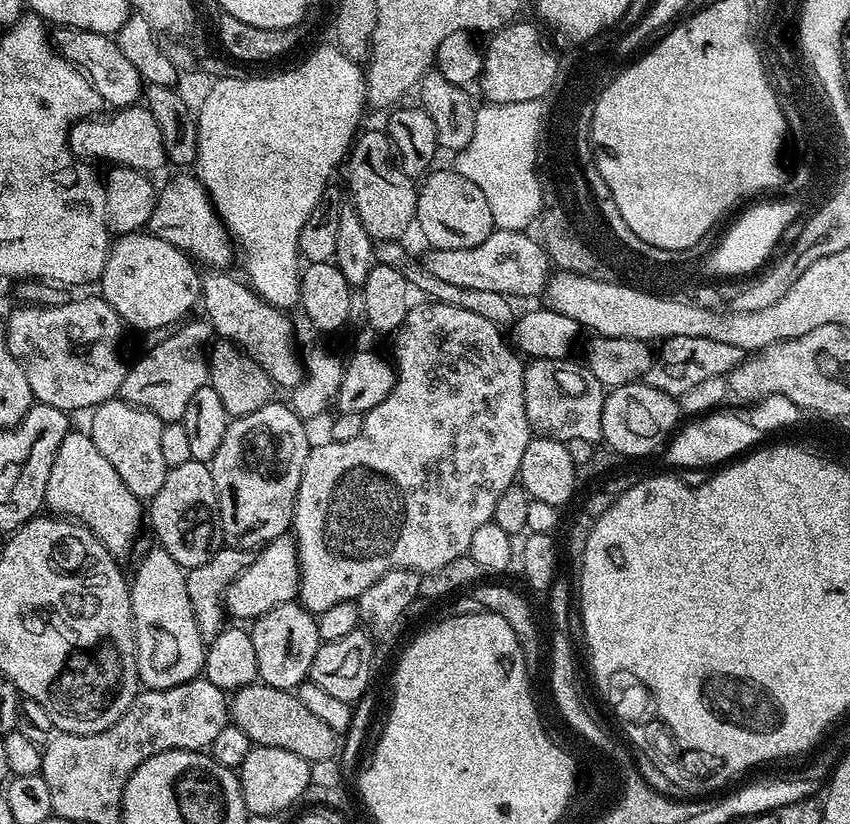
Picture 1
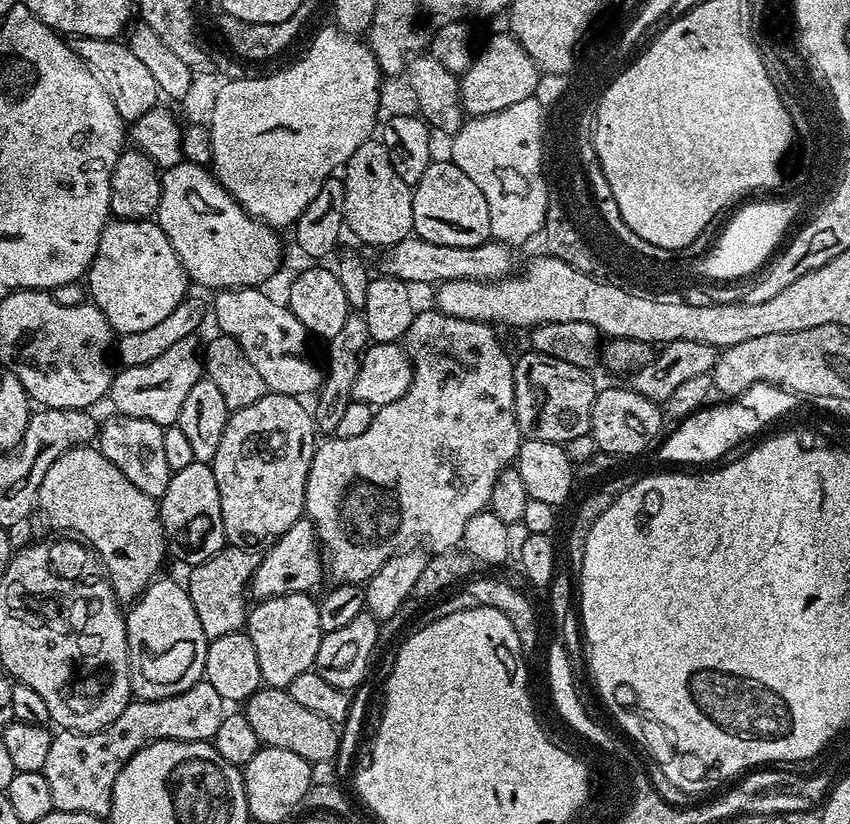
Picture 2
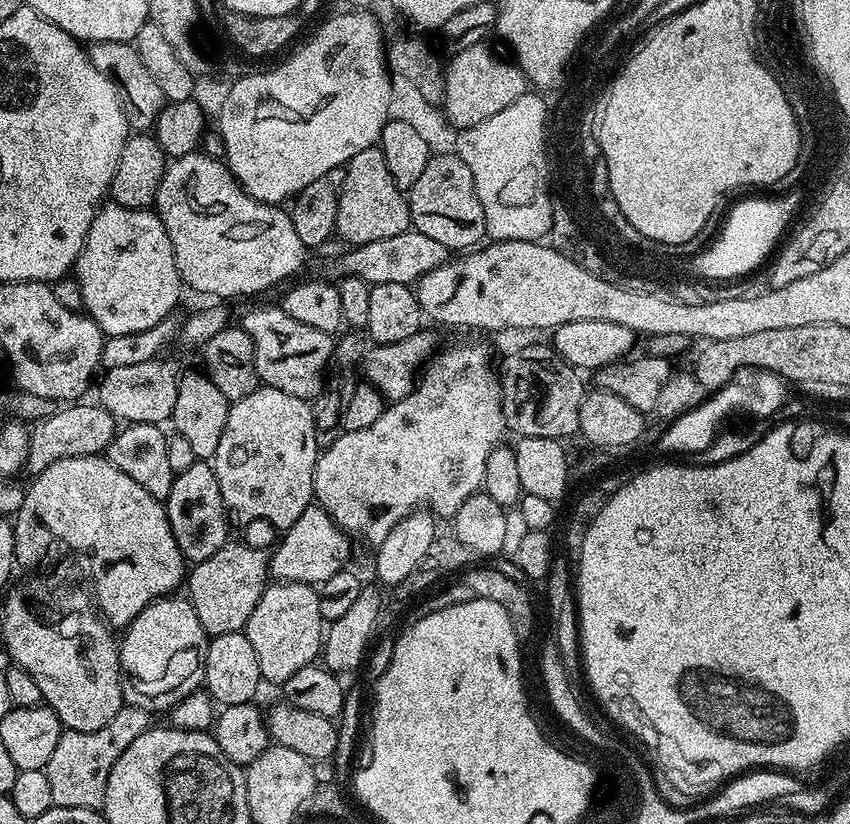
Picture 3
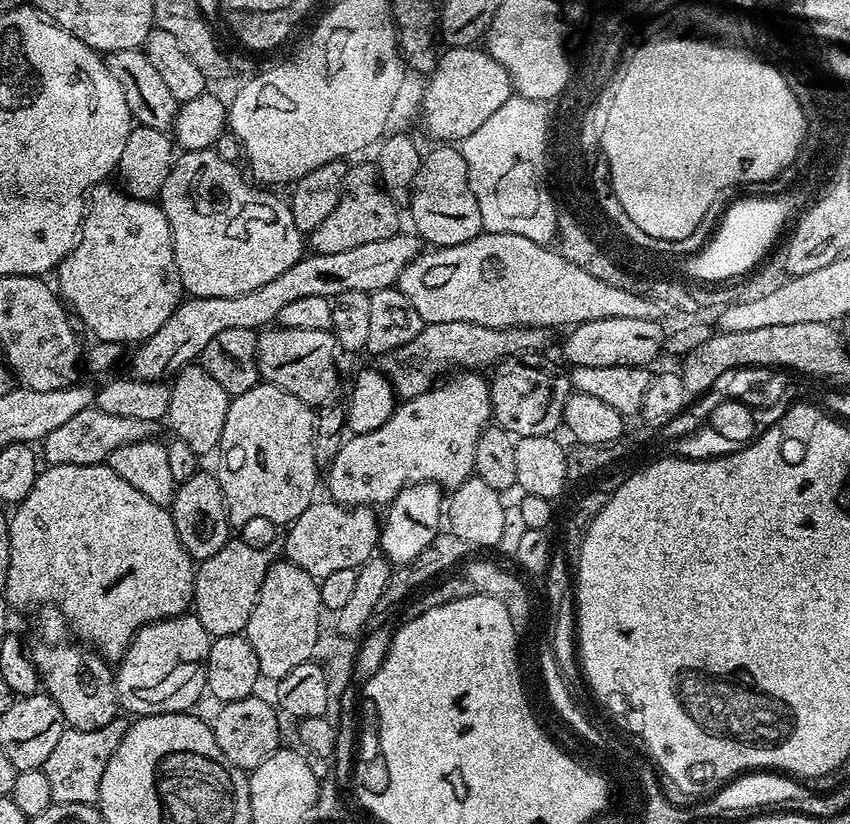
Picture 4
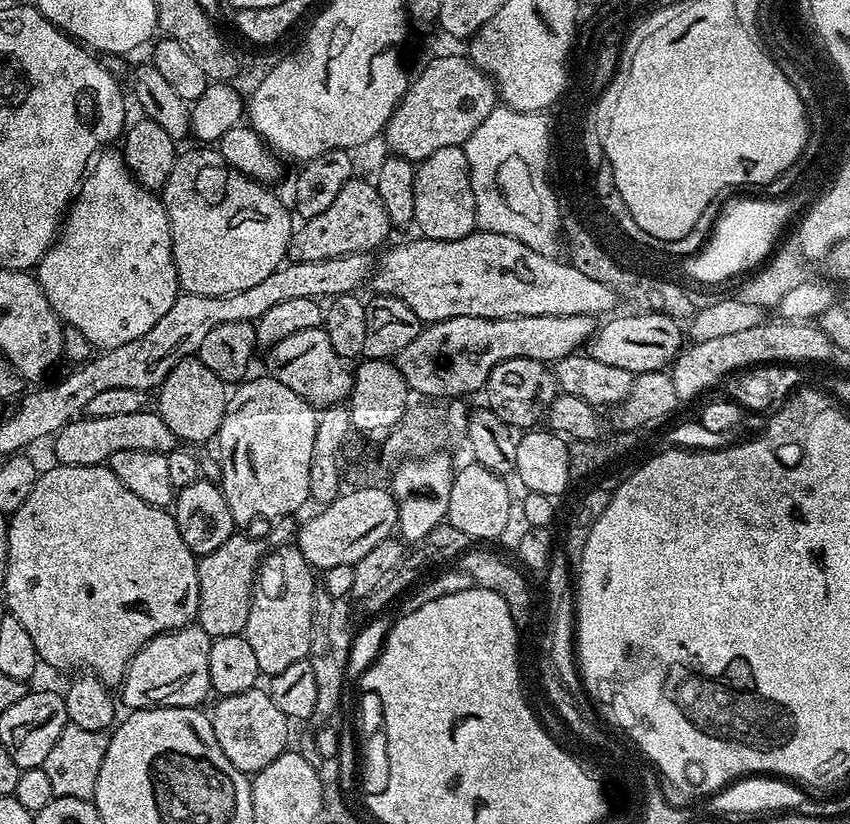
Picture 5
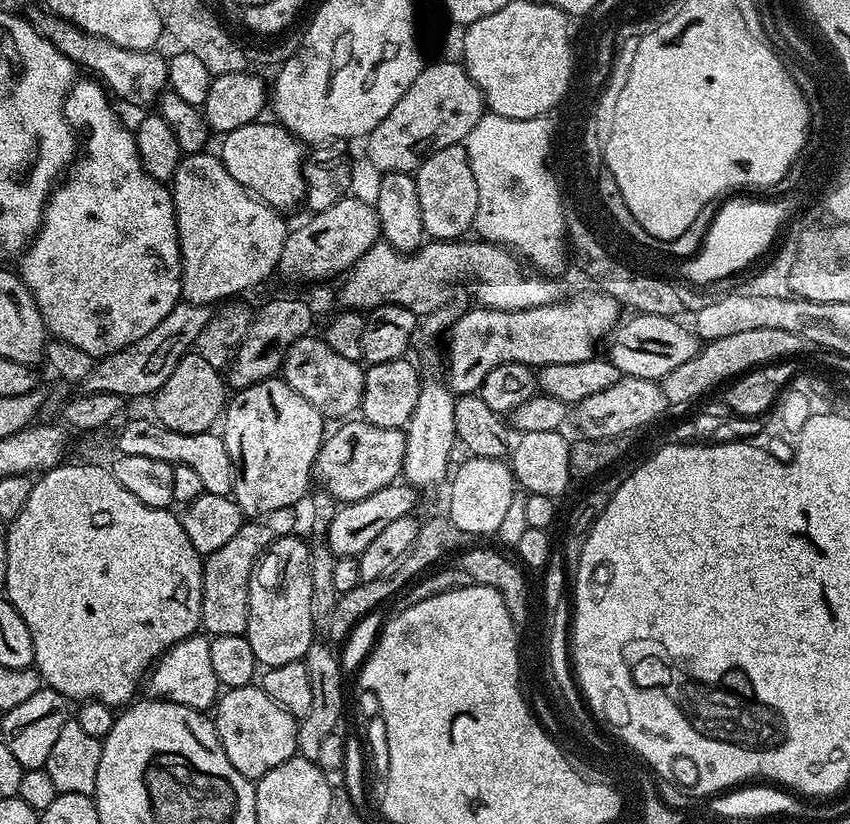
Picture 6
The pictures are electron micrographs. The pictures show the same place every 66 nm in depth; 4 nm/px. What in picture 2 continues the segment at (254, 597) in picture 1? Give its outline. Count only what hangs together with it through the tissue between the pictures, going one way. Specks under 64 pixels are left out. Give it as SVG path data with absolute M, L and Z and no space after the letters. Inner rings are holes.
M301 518L290 526L280 536L271 541L272 549L266 551L260 557L258 570L254 570L250 592L257 601L269 600L275 596L285 596L291 592L313 591L312 587L323 577L326 572L326 564L322 559L322 549L320 542L316 538L316 529L312 526L312 521Z

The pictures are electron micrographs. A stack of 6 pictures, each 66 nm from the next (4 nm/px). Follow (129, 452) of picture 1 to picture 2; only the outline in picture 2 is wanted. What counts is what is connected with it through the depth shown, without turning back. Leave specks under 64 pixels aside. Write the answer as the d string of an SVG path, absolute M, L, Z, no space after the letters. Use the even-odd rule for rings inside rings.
M112 414L105 424L103 421L99 425L98 447L106 459L114 462L114 466L118 466L118 470L122 470L122 474L126 474L126 478L130 478L130 482L134 482L138 490L142 490L142 494L159 498L166 494L166 486L173 473L170 465L166 463L166 445L162 443L163 433L164 429L146 418Z

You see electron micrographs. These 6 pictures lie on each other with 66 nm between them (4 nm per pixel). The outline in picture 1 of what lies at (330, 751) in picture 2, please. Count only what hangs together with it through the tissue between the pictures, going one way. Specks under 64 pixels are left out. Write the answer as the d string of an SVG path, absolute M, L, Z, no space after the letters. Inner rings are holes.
M263 682L242 686L230 696L230 720L245 731L246 738L252 740L253 745L265 748L274 746L278 750L290 750L290 754L298 754L298 758L313 762L320 759L337 759L341 755L342 736L307 708L300 701L295 691L287 688L275 688Z

